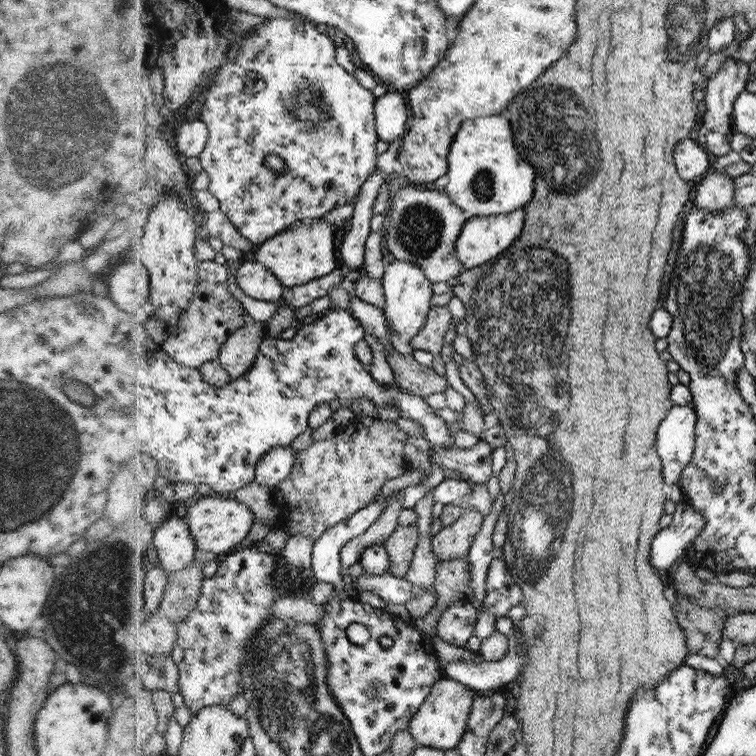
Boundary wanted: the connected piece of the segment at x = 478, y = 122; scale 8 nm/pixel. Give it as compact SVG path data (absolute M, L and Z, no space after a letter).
M502 115L480 116L472 120L464 121L460 126L455 140L452 142L450 152L447 154L448 185L445 193L456 206L463 210L466 218L474 216L498 216L498 214L510 214L516 208L526 208L534 198L534 168L524 159L516 146L515 136L512 136L510 122Z

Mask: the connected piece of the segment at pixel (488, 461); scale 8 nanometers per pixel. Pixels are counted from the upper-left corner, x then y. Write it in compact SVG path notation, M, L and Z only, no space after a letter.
M480 440L470 449L431 448L429 459L434 467L442 466L466 476L472 483L484 483L492 477L492 447Z

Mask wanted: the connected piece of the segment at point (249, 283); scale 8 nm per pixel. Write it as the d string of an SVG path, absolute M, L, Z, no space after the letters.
M246 261L237 270L237 281L248 296L280 303L284 301L287 286L274 271L260 261Z

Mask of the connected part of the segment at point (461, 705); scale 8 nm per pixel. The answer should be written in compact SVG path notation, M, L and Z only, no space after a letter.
M440 679L432 685L431 694L420 705L419 712L411 718L409 733L418 745L435 749L457 748L468 722L468 715L474 704L474 692L464 683L452 679Z

